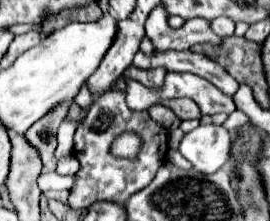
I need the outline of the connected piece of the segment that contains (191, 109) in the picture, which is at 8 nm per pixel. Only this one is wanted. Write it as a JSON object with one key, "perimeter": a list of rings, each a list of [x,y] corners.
{"perimeter":[[[177,98],[177,100],[161,100],[163,106],[171,108],[181,120],[185,118],[201,118],[201,110],[197,108],[197,104],[189,98]]]}

